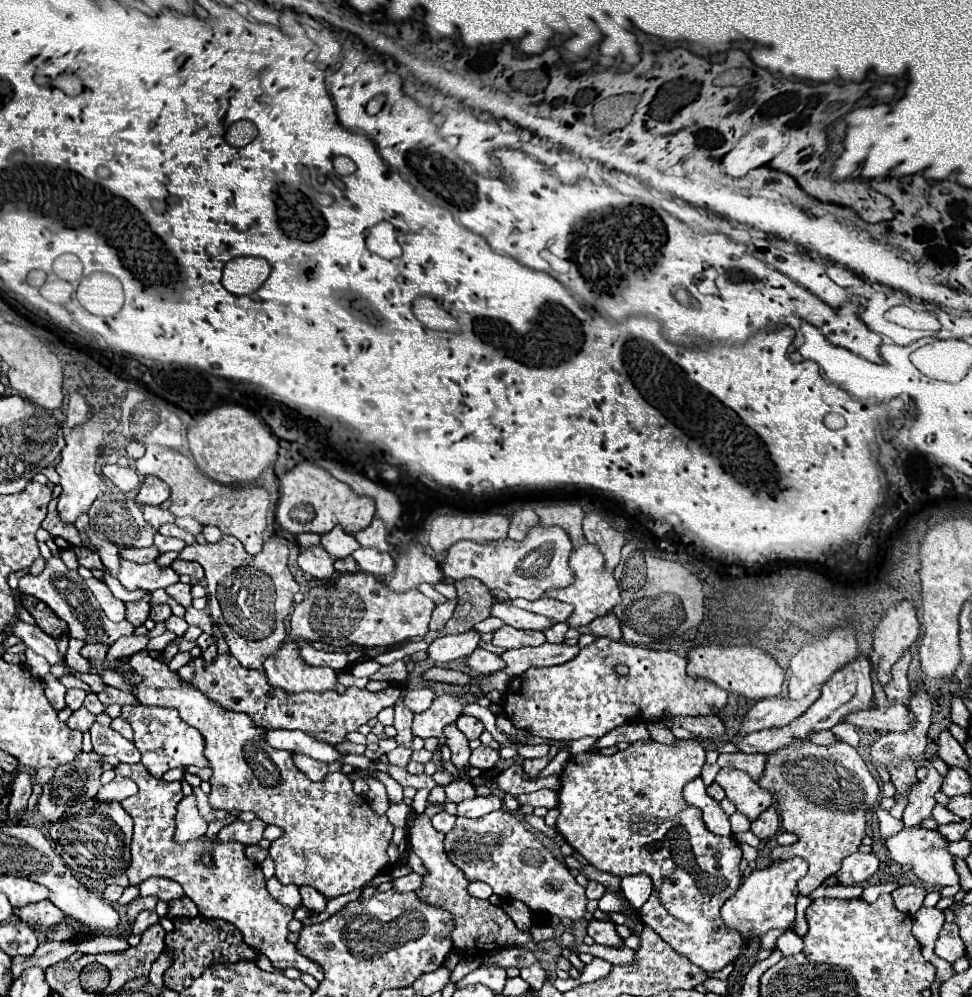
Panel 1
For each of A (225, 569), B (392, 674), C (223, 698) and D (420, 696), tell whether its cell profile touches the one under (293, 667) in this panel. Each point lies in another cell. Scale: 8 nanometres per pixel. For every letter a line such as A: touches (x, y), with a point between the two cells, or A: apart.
A: touches (272, 654)
B: apart
C: touches (293, 692)
D: apart

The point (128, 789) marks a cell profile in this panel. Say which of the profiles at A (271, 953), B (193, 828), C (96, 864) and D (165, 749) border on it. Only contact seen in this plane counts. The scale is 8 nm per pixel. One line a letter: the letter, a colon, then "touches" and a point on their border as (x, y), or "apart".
A: touches (133, 781)
B: apart
C: touches (107, 800)
D: apart

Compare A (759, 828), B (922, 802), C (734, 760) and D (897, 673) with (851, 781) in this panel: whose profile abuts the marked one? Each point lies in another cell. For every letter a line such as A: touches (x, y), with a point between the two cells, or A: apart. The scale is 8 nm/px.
A: touches (779, 817)
B: apart
C: touches (763, 770)
D: apart

